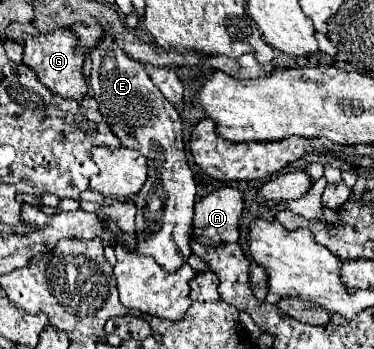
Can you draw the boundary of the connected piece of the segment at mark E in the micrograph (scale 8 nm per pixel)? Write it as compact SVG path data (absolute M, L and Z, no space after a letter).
M104 37L88 57L92 59L90 87L100 105L100 113L104 113L110 129L124 147L148 157L148 179L136 197L136 251L154 257L166 271L176 271L192 253L188 241L196 199L196 183L184 155L178 109L152 83L146 67L128 57L112 37Z

